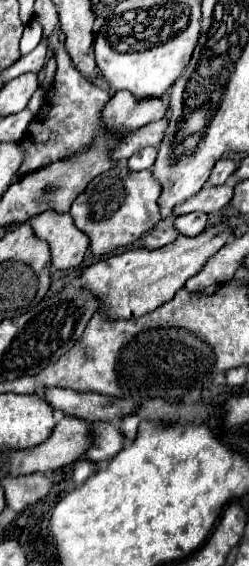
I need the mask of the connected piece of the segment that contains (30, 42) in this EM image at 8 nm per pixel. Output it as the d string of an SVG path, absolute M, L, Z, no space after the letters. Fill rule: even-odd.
M32 20L24 28L24 36L20 40L20 54L24 56L24 54L32 52L40 44L40 38L42 38L42 26L40 26L38 20Z

